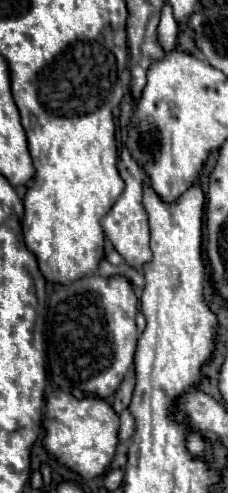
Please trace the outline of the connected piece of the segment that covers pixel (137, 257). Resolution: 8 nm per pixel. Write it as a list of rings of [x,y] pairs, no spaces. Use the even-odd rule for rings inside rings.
[[[123,148],[121,156],[119,156],[119,174],[125,182],[125,190],[119,196],[119,200],[113,204],[113,208],[109,210],[109,214],[103,216],[101,226],[105,230],[105,236],[111,240],[111,244],[115,246],[115,250],[125,258],[125,262],[137,270],[141,270],[141,266],[151,260],[151,250],[149,250],[149,224],[147,224],[147,212],[143,208],[143,170],[139,168],[139,164],[131,158],[129,150]]]

